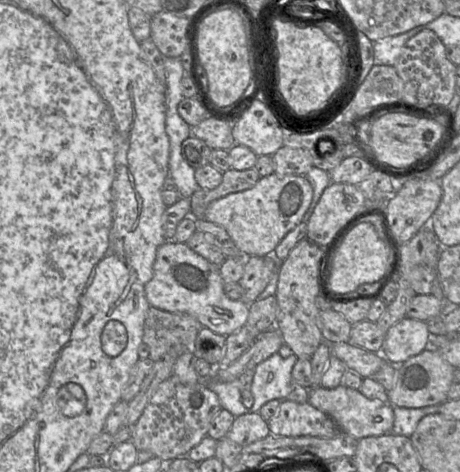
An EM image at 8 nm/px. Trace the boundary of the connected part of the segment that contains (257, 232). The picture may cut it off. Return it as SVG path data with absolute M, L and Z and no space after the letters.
M272 173L249 189L211 202L204 219L222 226L243 255L271 256L282 238L302 222L312 198L313 188L305 175Z

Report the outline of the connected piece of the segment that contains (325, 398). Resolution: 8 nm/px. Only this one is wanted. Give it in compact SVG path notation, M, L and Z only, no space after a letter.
M342 385L331 389L321 386L310 388L308 402L327 414L334 421L340 433L349 435L356 440L389 434L393 428L393 406L377 399L368 399L358 389Z

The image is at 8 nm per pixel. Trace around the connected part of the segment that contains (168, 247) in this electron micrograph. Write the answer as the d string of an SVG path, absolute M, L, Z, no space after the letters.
M167 240L157 250L153 277L145 285L145 295L151 307L188 314L196 318L202 327L227 337L245 326L249 304L230 299L225 294L224 285L218 265L194 252L186 243Z

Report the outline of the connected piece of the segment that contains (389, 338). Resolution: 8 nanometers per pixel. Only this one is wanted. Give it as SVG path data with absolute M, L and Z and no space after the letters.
M405 317L388 329L381 354L393 365L400 365L428 347L430 332L425 321Z

